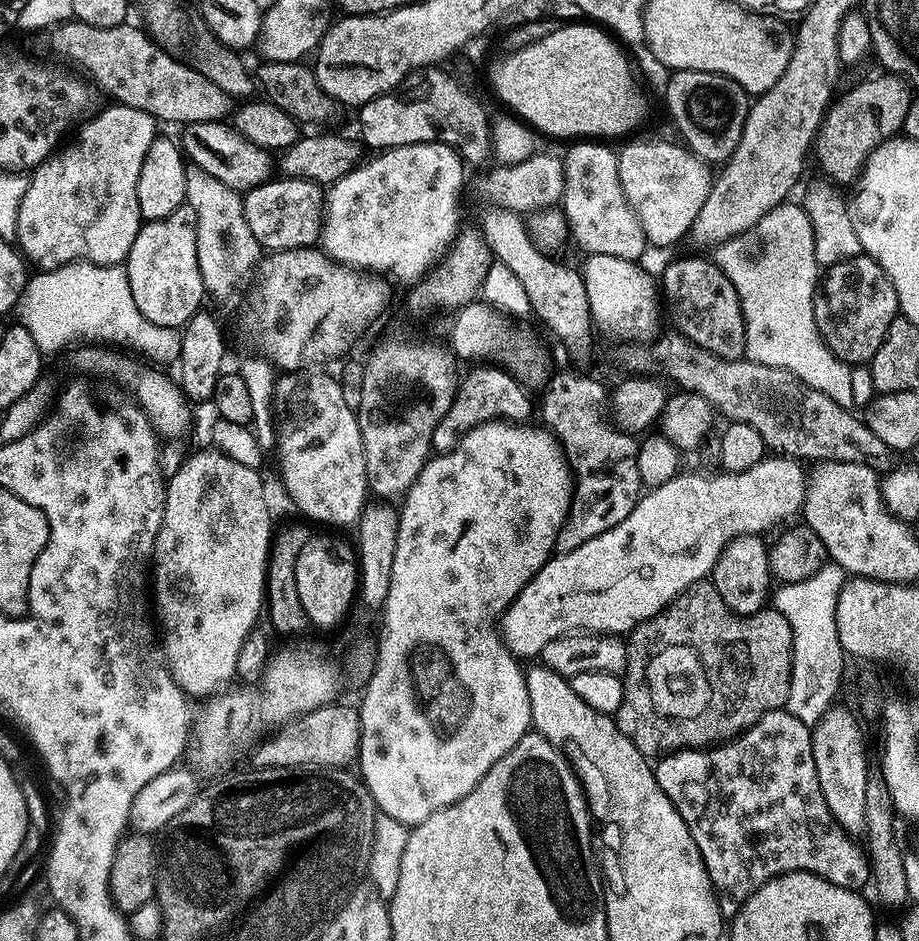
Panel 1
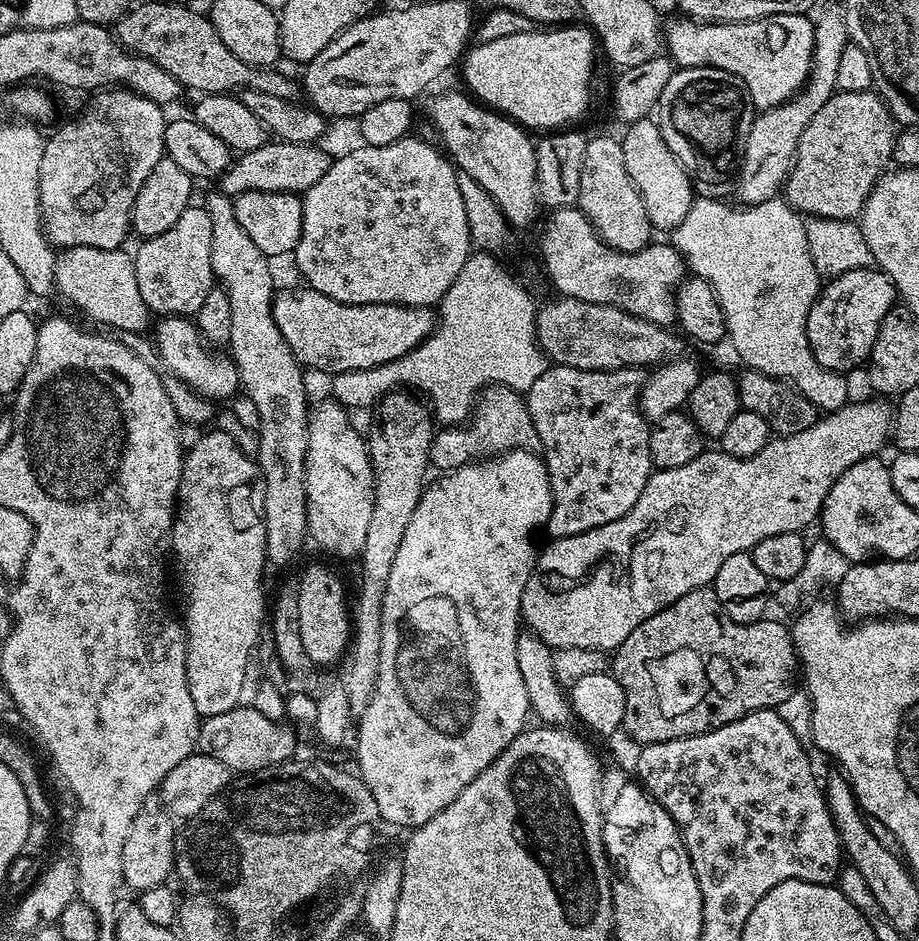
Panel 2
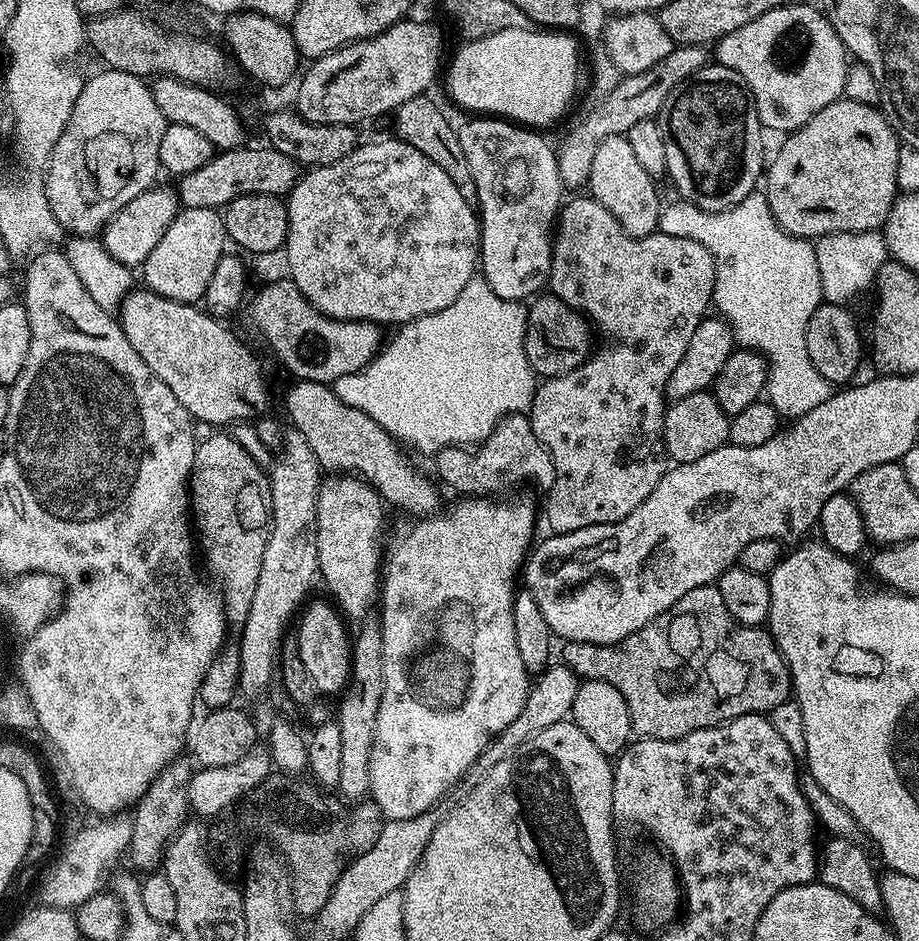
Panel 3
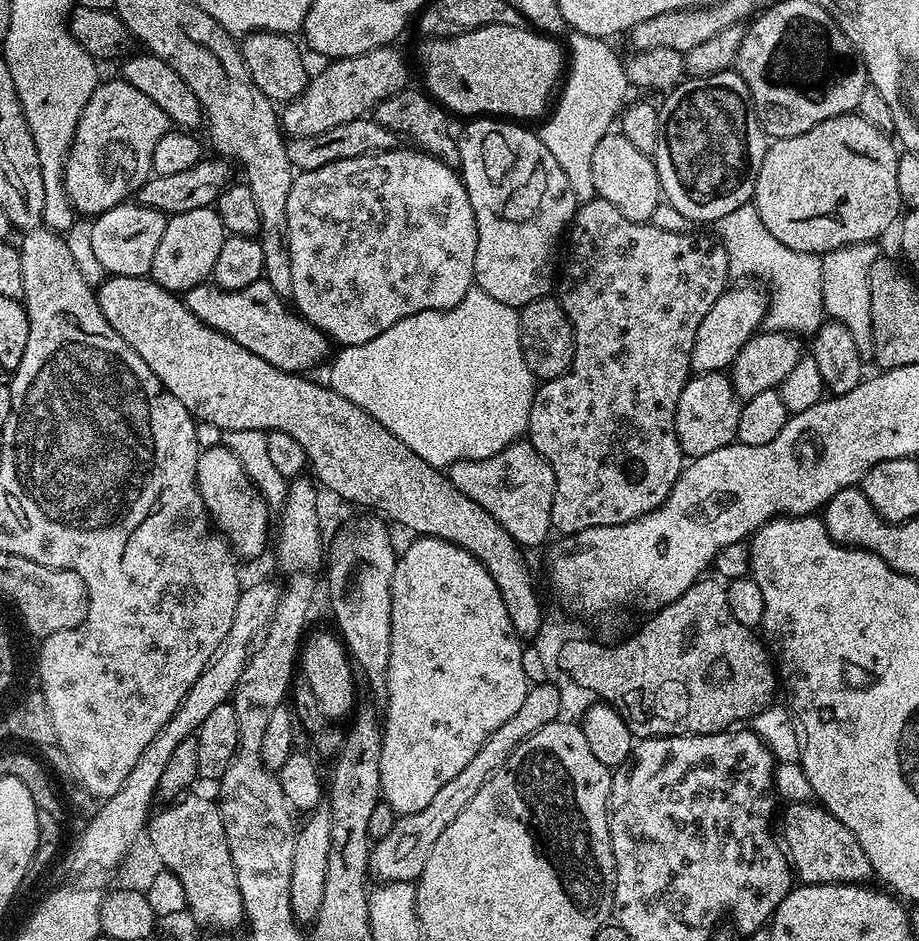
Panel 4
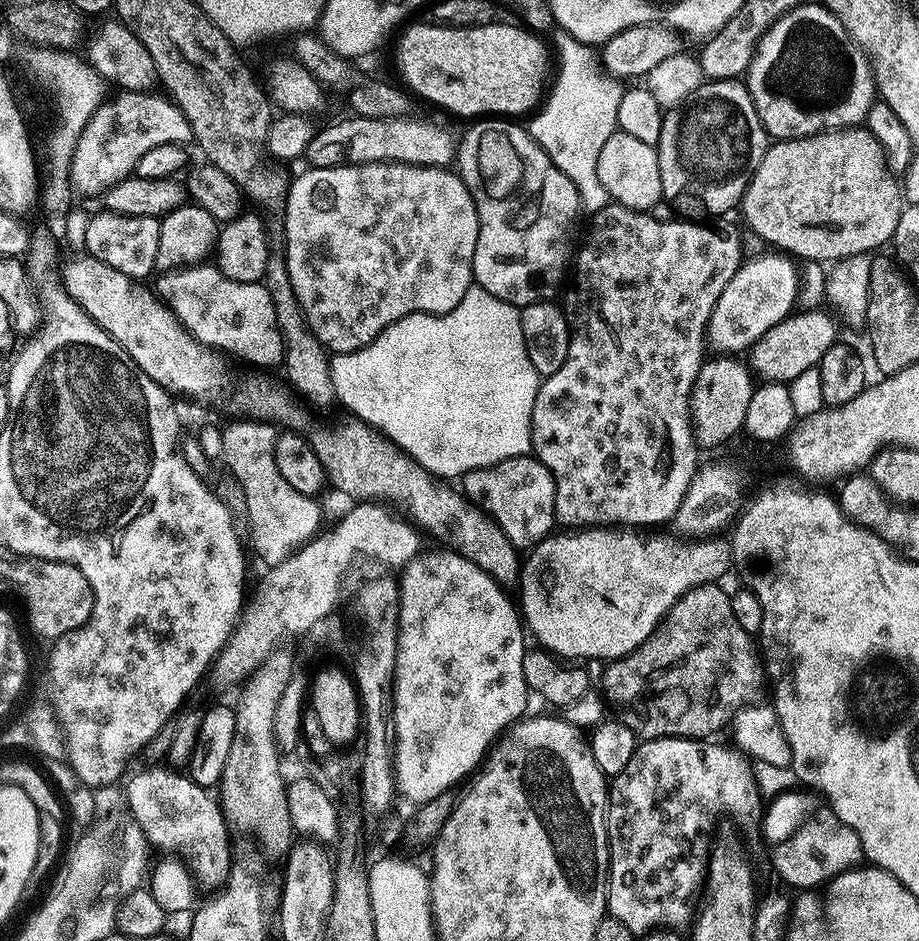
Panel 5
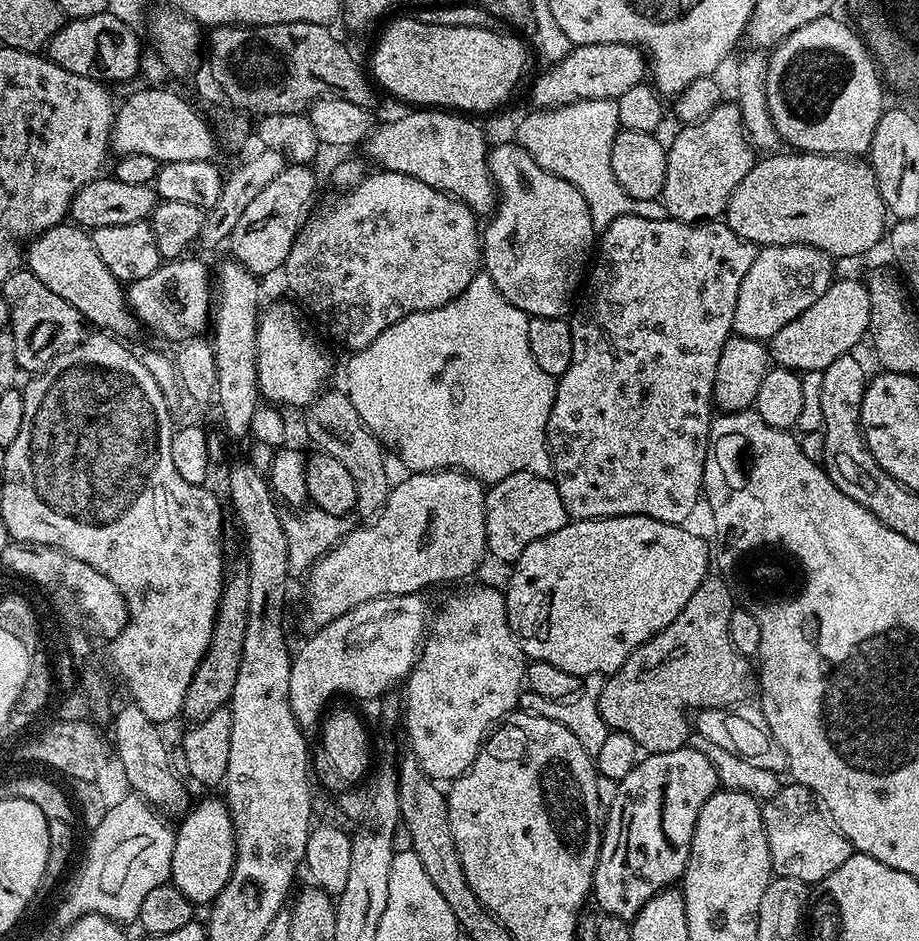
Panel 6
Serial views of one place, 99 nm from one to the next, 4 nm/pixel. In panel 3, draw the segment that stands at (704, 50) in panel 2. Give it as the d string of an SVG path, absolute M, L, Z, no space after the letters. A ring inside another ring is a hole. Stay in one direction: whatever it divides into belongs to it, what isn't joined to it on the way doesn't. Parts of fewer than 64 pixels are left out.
M790 2L781 8L771 8L766 14L754 18L754 22L746 22L746 26L720 37L714 44L714 60L742 74L756 101L756 113L765 129L773 128L779 134L791 134L804 127L804 123L814 118L818 110L826 110L826 106L845 95L850 53L821 9L819 12L808 4Z

